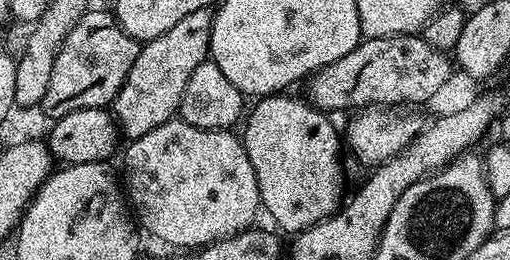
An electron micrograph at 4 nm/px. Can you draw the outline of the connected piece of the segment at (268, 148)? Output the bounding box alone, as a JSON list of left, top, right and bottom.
[243,95,346,235]

